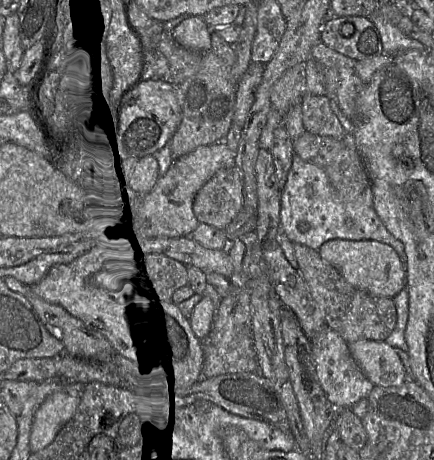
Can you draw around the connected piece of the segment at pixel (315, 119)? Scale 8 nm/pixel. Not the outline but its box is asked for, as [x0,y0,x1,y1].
[301,93,346,140]

